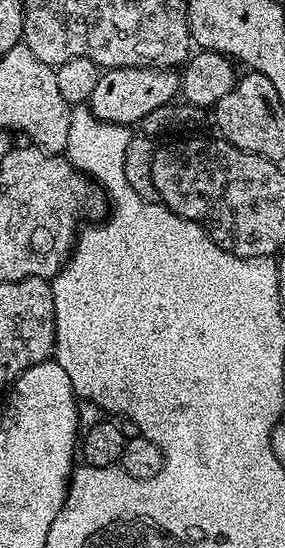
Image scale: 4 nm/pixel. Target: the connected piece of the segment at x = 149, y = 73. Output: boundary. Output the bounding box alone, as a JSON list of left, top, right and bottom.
[90,67,180,125]

